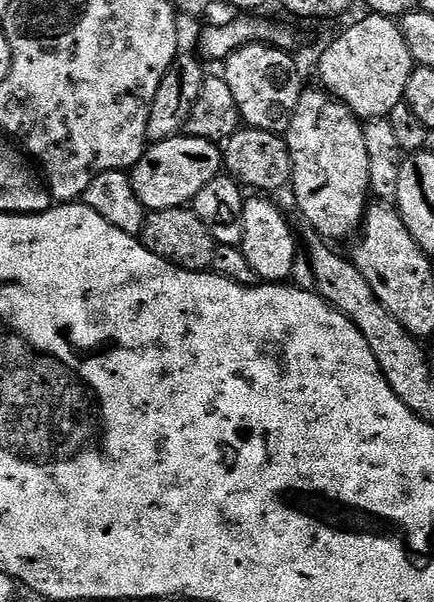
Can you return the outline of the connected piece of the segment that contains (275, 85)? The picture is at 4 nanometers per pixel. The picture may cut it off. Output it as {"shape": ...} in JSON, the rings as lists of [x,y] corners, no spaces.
{"shape":[[[248,45],[235,51],[223,63],[223,76],[227,87],[231,87],[231,95],[235,95],[235,107],[239,111],[242,122],[248,128],[259,131],[271,131],[284,134],[288,130],[295,107],[303,92],[301,73],[297,70],[297,61],[292,52],[277,49],[273,45]]]}

